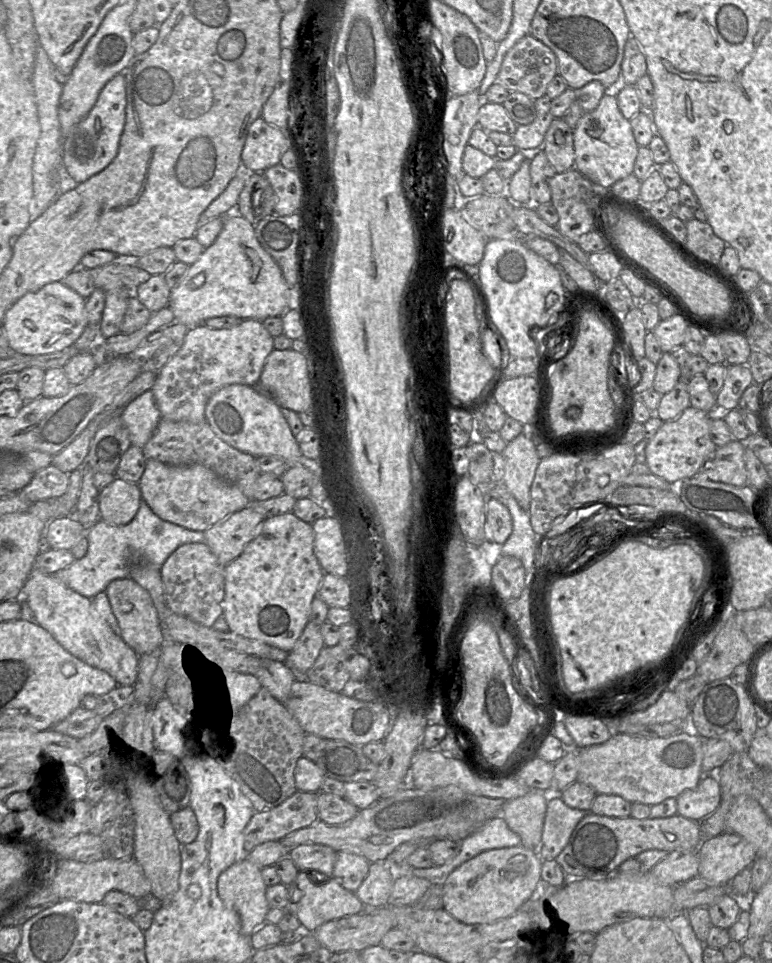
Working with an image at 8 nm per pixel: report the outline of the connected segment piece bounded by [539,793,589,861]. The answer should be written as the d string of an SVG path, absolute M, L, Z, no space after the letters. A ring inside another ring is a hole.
M551 793L542 828L539 854L542 861L555 860L567 845L576 825L588 814L589 811L567 806L560 798L560 793Z

